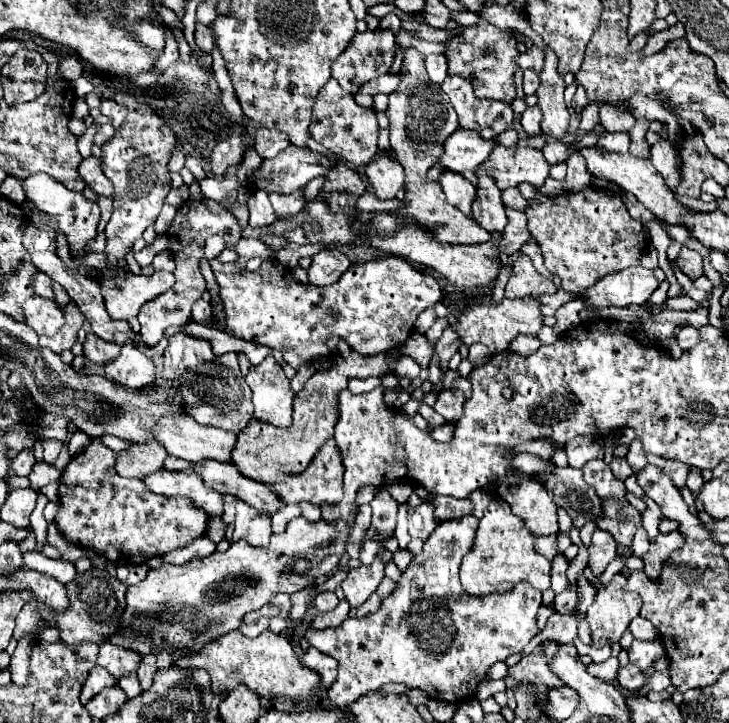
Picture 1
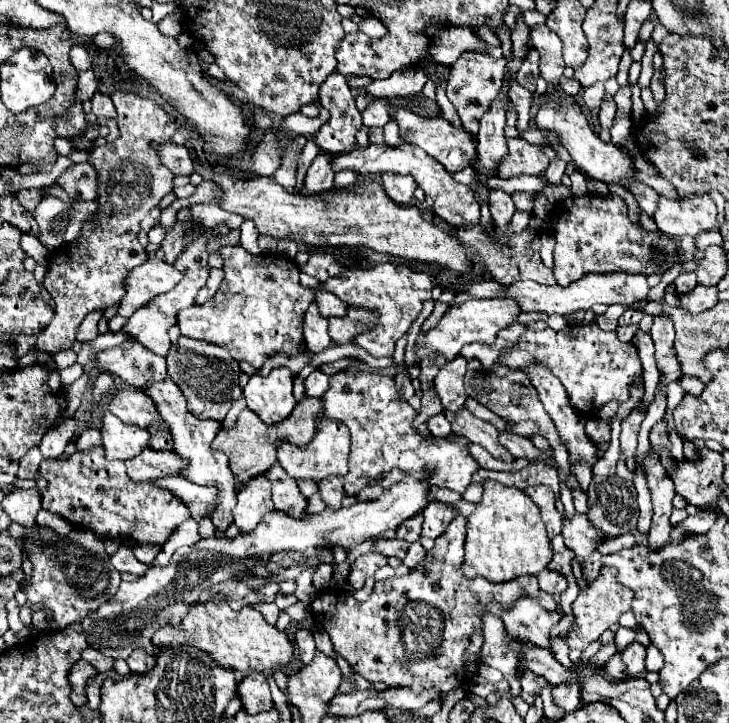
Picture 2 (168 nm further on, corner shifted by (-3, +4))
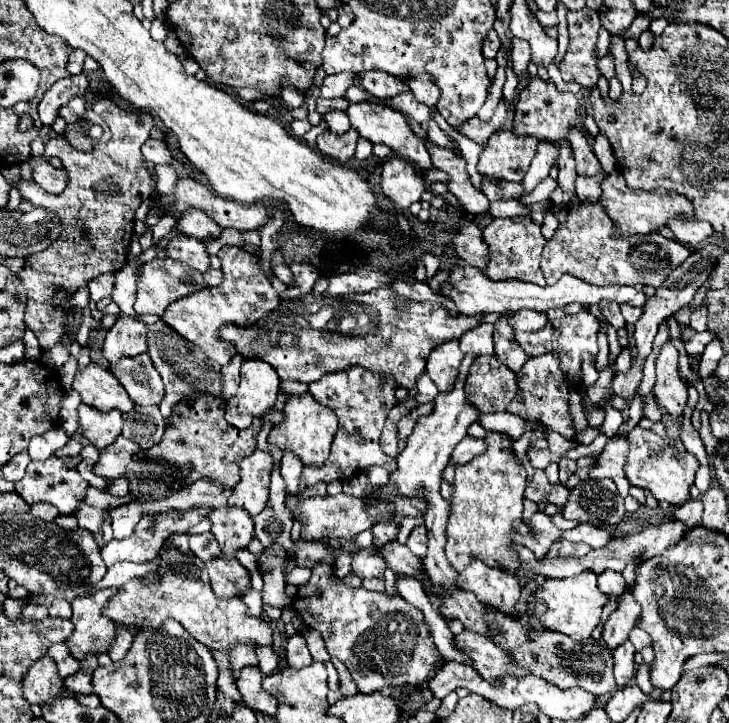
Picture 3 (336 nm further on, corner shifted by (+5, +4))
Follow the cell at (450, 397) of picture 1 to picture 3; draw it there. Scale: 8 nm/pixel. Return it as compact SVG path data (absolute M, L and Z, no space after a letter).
M443 342L429 354L427 358L427 374L435 382L439 392L449 392L455 386L457 374L459 374L459 364L463 360L463 352L459 350L459 342Z

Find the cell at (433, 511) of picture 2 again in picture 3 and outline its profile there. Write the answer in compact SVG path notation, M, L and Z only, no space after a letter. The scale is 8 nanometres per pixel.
M425 526L413 528L413 532L409 534L409 540L407 540L407 546L415 556L425 558L427 556L427 528Z

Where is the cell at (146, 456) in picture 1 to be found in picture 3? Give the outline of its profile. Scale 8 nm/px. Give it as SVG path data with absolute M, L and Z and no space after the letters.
M81 404L77 408L77 422L81 428L81 434L97 448L105 450L109 444L113 444L113 438L121 434L123 418L119 410L93 410L91 406Z

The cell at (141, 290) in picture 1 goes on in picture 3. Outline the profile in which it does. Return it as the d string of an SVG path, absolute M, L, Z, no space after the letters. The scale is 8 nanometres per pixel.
M155 258L153 262L147 262L143 266L141 276L137 278L137 302L135 302L135 312L137 314L155 314L163 316L169 304L173 304L179 298L185 298L189 294L195 294L203 290L207 284L203 280L203 274L197 272L195 268L187 268L181 262L173 260L159 260Z

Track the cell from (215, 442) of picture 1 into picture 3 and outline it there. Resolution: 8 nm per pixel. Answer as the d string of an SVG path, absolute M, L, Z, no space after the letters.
M89 362L85 368L79 368L71 388L79 392L87 406L103 412L113 408L119 412L129 412L133 408L133 400L103 362Z

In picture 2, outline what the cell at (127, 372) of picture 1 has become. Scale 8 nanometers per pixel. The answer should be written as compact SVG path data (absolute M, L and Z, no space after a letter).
M155 380L155 382L149 382L143 392L147 396L151 396L155 402L157 402L157 408L161 410L161 416L165 416L165 422L169 424L171 428L171 436L173 436L173 444L175 444L175 452L183 458L183 466L185 466L185 478L195 482L195 484L203 484L203 486L217 486L221 490L219 494L219 506L215 508L215 512L211 514L211 520L215 524L217 530L227 530L229 524L233 524L233 506L237 502L237 496L235 496L235 478L227 466L227 458L223 452L219 450L213 450L211 448L211 442L213 438L217 436L217 432L221 430L221 424L215 422L215 420L199 420L197 416L193 416L187 408L187 402L181 394L181 390L175 386L173 380Z

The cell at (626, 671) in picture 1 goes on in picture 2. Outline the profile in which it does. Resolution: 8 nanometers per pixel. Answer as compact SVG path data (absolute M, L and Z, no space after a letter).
M613 654L613 658L609 658L609 662L605 666L605 674L609 674L609 678L617 678L617 680L629 678L627 668L625 668L625 662L621 660L619 654Z

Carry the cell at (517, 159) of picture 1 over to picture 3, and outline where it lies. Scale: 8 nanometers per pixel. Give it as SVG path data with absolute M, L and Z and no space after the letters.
M497 130L485 142L477 162L477 172L521 182L537 150L537 138L515 136L511 130Z

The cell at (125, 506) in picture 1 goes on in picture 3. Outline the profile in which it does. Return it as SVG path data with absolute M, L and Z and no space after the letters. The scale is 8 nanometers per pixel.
M53 456L53 458L47 458L43 462L29 462L25 478L15 484L15 492L21 498L25 498L25 502L29 502L29 504L45 500L45 502L51 502L53 506L57 506L61 514L73 514L73 510L81 502L85 502L85 490L89 486L77 472L80 461L80 456L73 458L57 458L57 456Z

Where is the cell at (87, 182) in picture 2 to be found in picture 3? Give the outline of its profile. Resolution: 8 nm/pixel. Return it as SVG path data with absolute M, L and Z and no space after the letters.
M43 162L33 168L33 182L39 184L49 194L57 194L65 190L67 174L63 168L53 168L49 162Z

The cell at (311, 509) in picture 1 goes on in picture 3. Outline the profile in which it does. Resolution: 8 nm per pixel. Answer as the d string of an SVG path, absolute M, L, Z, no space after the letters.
M283 450L283 460L281 460L281 476L289 488L289 492L297 494L299 490L299 476L301 476L301 468L303 468L303 462L301 458L297 458L297 454L289 452L289 450Z

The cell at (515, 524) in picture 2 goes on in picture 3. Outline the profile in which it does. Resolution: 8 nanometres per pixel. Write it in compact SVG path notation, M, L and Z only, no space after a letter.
M487 432L485 434L485 442L487 442L487 450L473 458L471 462L457 466L455 470L455 480L451 484L451 514L447 520L447 544L445 544L445 554L447 560L451 562L451 566L455 570L465 570L465 564L469 564L469 558L481 558L485 564L489 566L497 566L509 572L515 572L519 562L515 552L511 550L511 532L517 530L519 534L527 534L527 526L521 522L523 516L523 490L525 490L525 470L521 466L521 462L517 460L515 452L511 448L503 448L501 440L507 434L503 432Z

